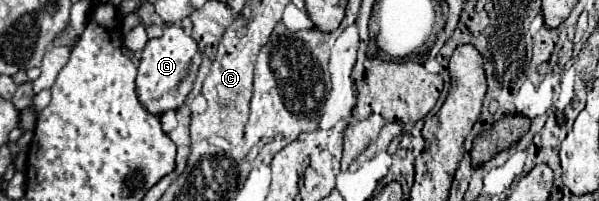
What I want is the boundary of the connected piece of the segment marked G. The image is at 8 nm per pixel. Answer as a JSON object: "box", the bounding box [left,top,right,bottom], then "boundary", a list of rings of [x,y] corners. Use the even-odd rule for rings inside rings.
{"box":[136,25,200,115],"boundary":[[[166,25],[164,35],[158,39],[150,39],[142,51],[142,61],[138,65],[138,77],[136,77],[136,95],[140,103],[150,113],[156,115],[162,115],[170,109],[178,109],[192,89],[198,67],[200,67],[200,53],[196,41],[188,37],[182,31],[182,27]]]}

